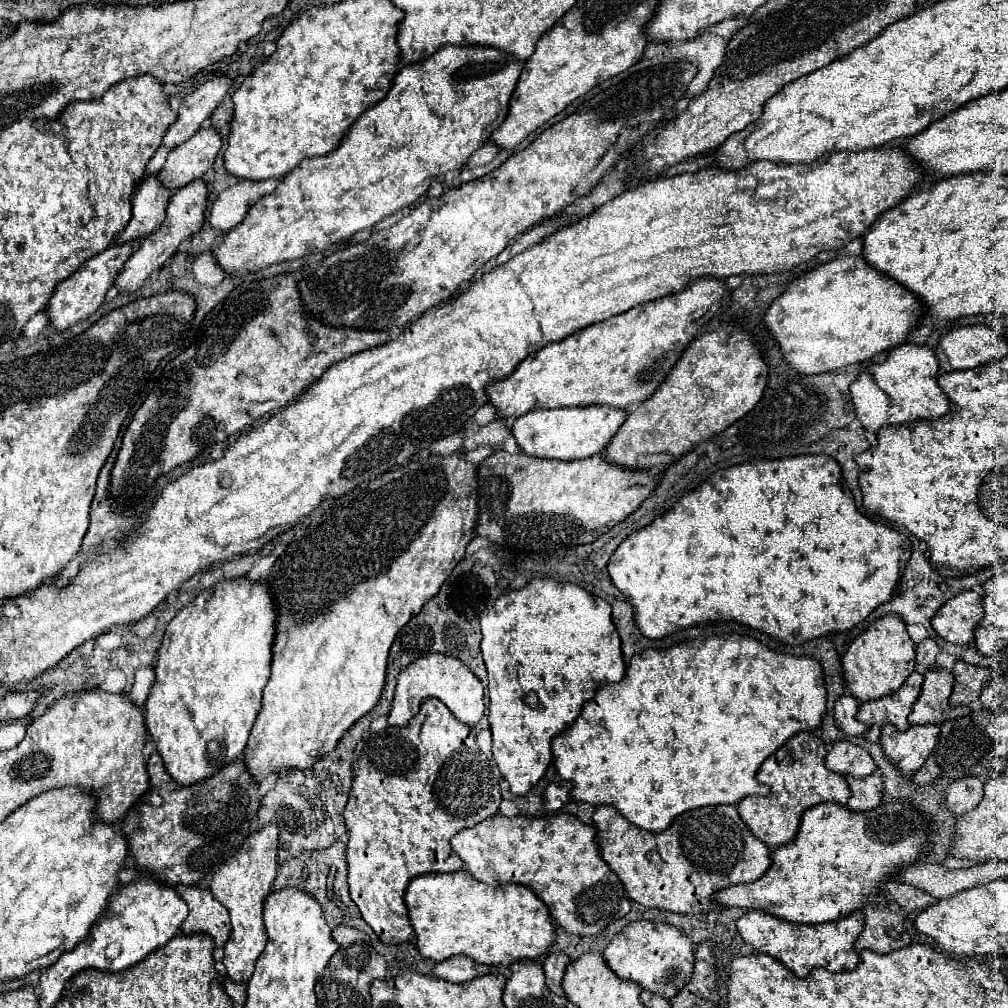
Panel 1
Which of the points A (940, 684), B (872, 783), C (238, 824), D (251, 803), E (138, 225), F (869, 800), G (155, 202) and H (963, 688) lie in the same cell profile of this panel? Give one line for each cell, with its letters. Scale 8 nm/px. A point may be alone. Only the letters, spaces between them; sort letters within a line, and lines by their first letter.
A
B F
C D
E G
H

